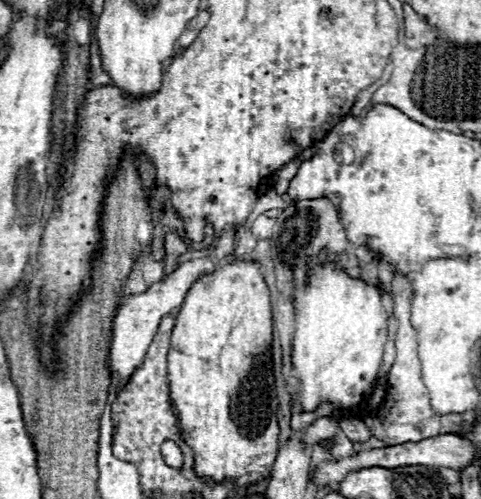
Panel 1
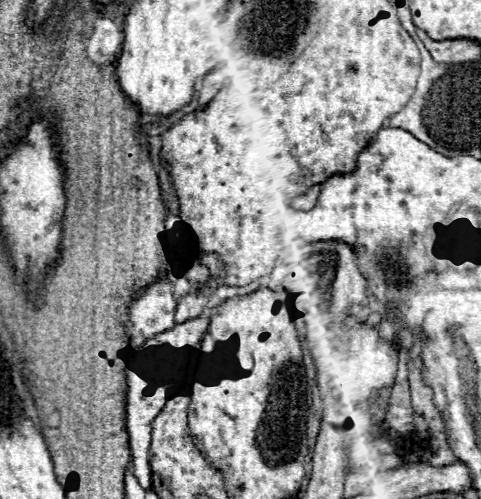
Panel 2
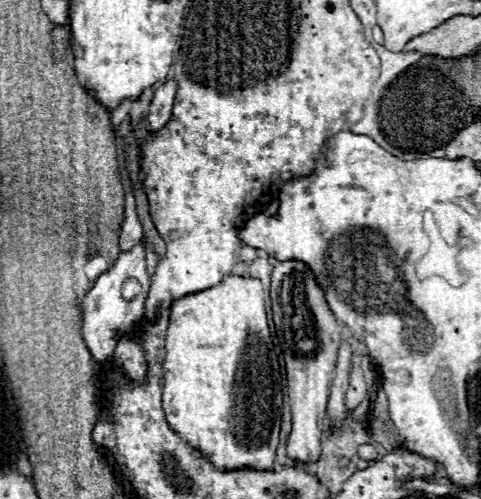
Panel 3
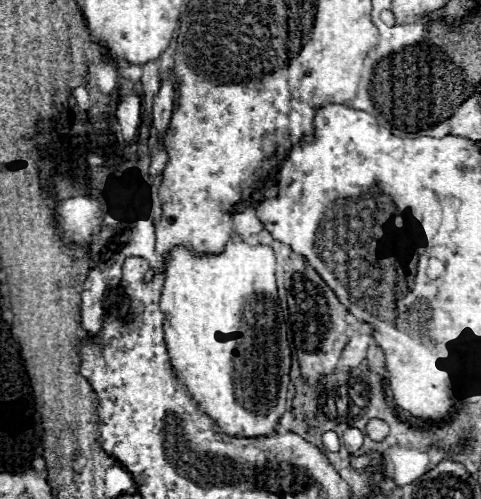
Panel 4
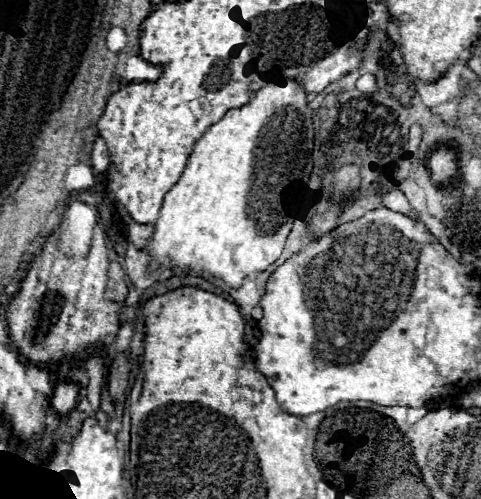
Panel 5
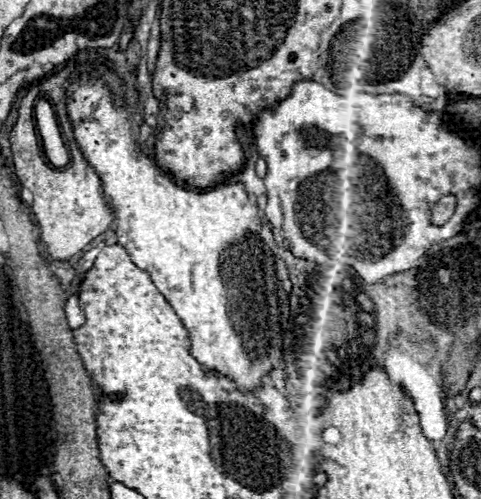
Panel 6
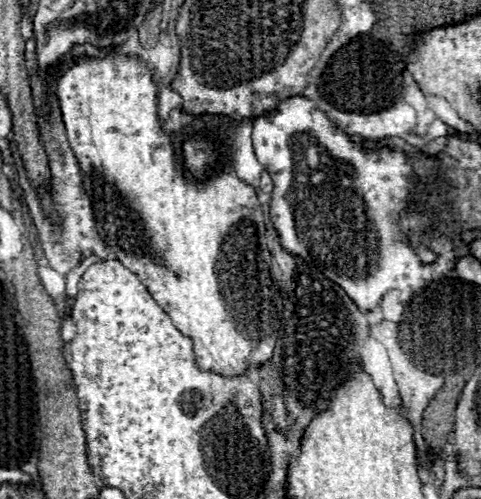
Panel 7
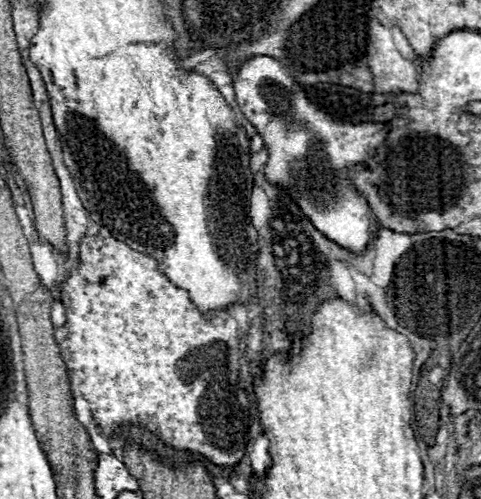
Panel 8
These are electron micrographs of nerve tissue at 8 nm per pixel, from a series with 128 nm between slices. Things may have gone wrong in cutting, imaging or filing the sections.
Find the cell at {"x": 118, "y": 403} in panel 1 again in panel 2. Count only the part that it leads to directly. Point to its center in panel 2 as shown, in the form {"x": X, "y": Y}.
{"x": 180, "y": 473}

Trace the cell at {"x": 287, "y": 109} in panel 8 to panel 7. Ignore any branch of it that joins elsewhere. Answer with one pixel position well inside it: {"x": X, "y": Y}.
{"x": 334, "y": 203}

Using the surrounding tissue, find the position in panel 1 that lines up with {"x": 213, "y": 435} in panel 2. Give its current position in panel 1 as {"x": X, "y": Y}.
{"x": 187, "y": 388}

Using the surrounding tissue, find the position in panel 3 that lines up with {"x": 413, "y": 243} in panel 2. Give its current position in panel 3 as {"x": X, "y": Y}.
{"x": 382, "y": 250}

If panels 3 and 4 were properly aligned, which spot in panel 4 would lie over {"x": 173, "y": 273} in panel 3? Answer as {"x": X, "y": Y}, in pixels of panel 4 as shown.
{"x": 178, "y": 253}

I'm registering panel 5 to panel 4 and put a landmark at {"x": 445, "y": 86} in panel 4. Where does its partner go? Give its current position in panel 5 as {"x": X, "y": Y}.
{"x": 401, "y": 456}

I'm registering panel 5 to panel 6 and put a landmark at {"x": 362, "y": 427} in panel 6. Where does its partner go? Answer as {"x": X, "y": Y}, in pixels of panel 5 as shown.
{"x": 399, "y": 69}

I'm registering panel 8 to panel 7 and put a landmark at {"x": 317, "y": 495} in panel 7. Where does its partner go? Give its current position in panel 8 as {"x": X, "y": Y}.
{"x": 311, "y": 460}

